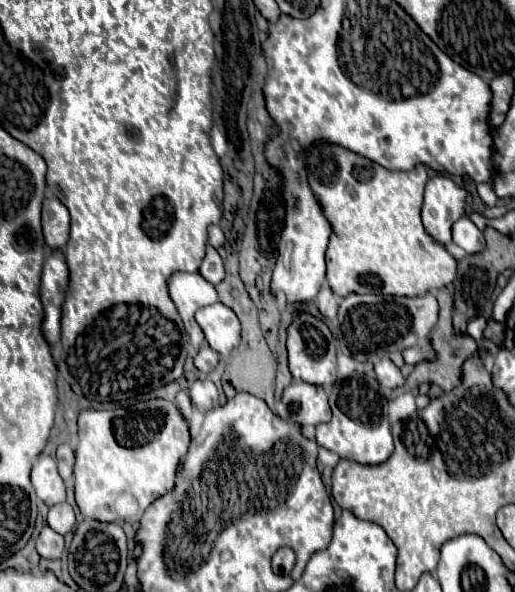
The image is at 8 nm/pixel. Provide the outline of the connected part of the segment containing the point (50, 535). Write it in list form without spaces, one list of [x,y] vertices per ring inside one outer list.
[[[43,527],[37,539],[37,553],[43,559],[59,559],[63,553],[63,537],[51,527]]]

